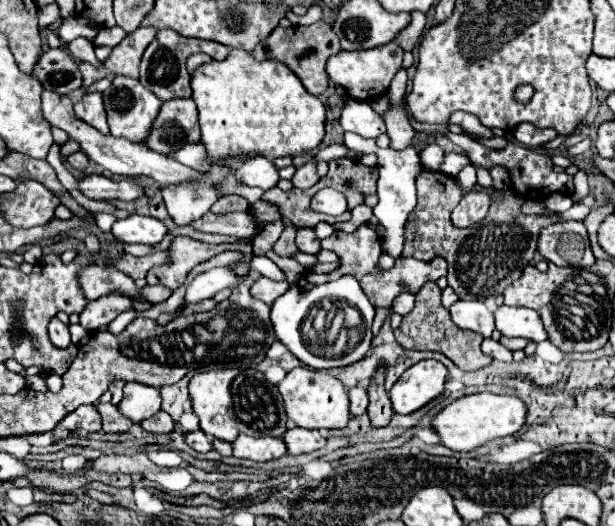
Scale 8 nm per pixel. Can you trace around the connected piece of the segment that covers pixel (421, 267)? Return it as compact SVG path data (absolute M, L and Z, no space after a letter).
M364 223L360 225L354 233L340 233L340 231L334 231L330 237L322 239L322 245L324 249L330 249L334 253L338 253L340 257L340 267L336 271L332 271L330 275L312 275L312 273L306 273L306 281L310 285L322 285L322 283L328 283L328 281L334 281L334 279L340 279L344 275L352 275L360 281L360 287L362 291L366 293L366 297L372 301L372 305L376 309L380 307L390 307L392 301L404 293L404 291L410 291L412 295L418 293L418 289L422 289L424 283L428 281L438 281L442 275L446 275L446 261L442 257L436 257L432 259L430 263L426 261L418 261L413 257L399 257L395 260L394 266L387 270L382 271L378 267L378 257L382 253L382 245L380 245L380 235L374 231L372 225Z

